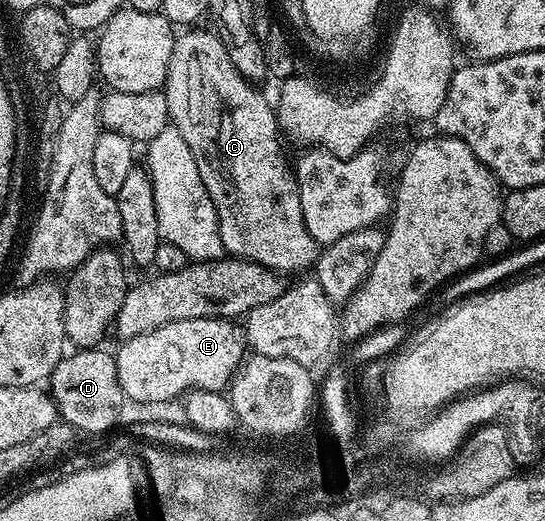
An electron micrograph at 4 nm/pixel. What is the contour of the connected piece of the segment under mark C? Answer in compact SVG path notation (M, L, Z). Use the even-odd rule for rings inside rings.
M187 29L187 31L178 36L173 49L173 57L169 61L169 73L165 84L165 94L167 104L169 105L169 113L171 114L170 122L179 130L181 137L185 137L185 141L189 145L190 151L193 153L193 161L197 161L197 170L201 172L201 181L205 181L205 189L209 189L209 197L213 201L213 209L217 209L217 221L219 222L219 232L221 233L221 241L224 250L234 258L249 259L255 263L261 264L273 271L280 273L288 273L287 271L307 270L314 266L314 262L318 259L319 245L315 242L315 238L309 233L309 229L305 229L305 221L301 213L301 197L299 196L299 186L295 180L295 173L292 164L287 163L287 159L283 156L283 147L279 144L281 140L281 132L279 130L279 120L277 118L276 108L258 91L256 84L252 80L244 77L237 69L237 65L233 63L229 57L229 53L225 49L222 38L218 34L210 35L207 31L195 31L199 29Z

